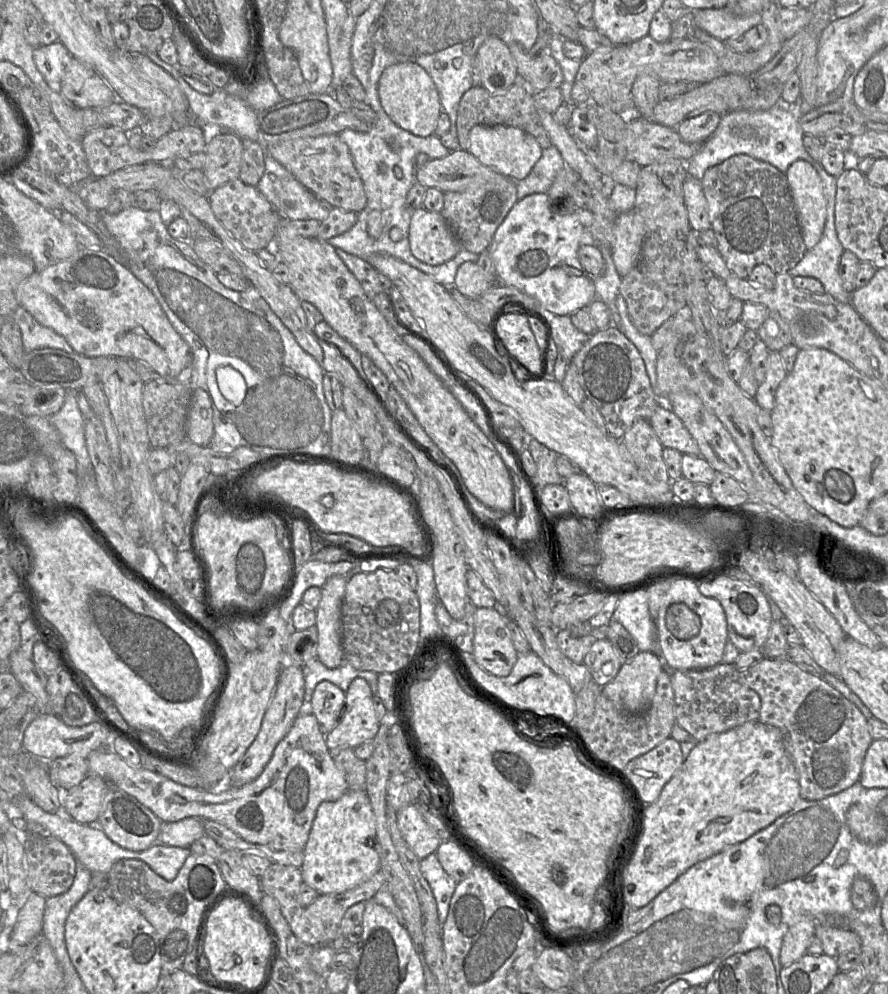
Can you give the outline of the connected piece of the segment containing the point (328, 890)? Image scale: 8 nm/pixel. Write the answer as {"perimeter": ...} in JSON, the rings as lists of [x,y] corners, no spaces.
{"perimeter":[[[348,789],[337,801],[322,802],[317,808],[300,868],[303,882],[320,894],[339,894],[350,890],[380,869],[375,817],[364,790]]]}

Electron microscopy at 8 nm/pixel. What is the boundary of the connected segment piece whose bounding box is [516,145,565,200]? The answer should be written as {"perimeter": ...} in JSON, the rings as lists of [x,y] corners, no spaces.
{"perimeter":[[[554,146],[543,149],[541,157],[528,175],[516,181],[516,196],[520,200],[530,194],[547,193],[556,175],[565,167],[565,162]]]}

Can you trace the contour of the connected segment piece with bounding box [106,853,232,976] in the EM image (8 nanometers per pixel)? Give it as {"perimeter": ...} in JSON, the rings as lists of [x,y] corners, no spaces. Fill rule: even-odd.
{"perimeter":[[[191,853],[172,881],[156,874],[137,859],[116,862],[106,875],[106,892],[117,902],[138,910],[155,928],[161,954],[162,976],[182,969],[186,956],[196,950],[201,924],[211,906],[232,886],[227,885],[216,859]]]}

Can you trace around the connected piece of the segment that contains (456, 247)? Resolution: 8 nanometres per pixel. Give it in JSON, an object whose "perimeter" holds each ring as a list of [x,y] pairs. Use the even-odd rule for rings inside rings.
{"perimeter":[[[424,209],[412,213],[408,240],[412,255],[431,266],[451,260],[462,249],[441,213]]]}

